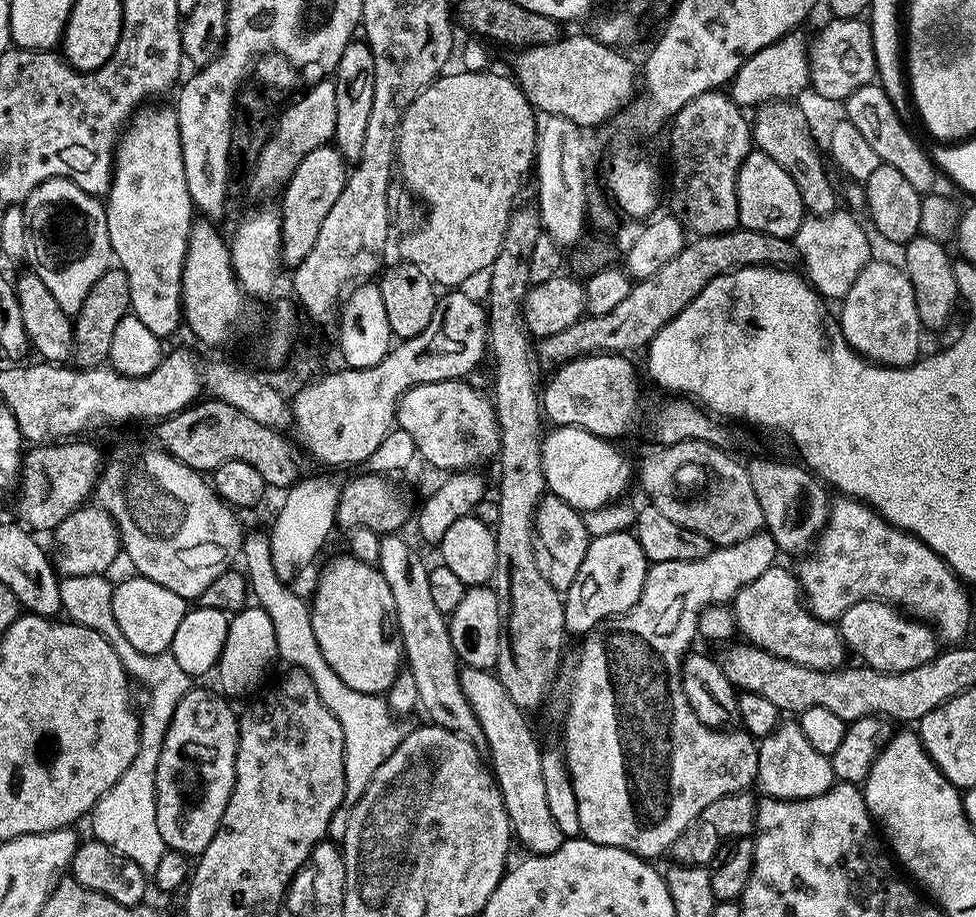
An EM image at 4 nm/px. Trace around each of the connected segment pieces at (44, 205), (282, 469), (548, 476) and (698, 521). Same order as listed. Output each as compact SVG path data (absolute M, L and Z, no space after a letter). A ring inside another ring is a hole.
M50 178L42 182L31 192L23 202L25 214L25 225L28 227L28 251L27 262L31 271L46 282L46 287L50 294L70 314L78 313L82 310L82 302L86 302L86 294L90 294L90 286L106 274L106 270L113 267L114 257L110 246L110 234L106 226L106 207L102 203L101 197L91 196L89 192L82 190L73 180L66 178Z
M215 398L201 399L189 408L183 408L181 412L175 412L173 416L159 421L155 428L155 443L174 458L178 458L178 462L190 466L195 472L201 474L215 472L218 466L222 466L222 462L246 462L249 466L254 466L254 470L258 470L258 474L262 474L265 485L269 489L287 490L306 472L304 471L305 453L291 439L288 441L284 437L283 431L262 426L262 422L254 422L254 418L250 418L250 414L242 414L242 410Z
M556 426L545 435L542 446L544 483L551 495L562 498L571 508L583 514L607 508L619 501L620 496L634 480L631 464L611 440L590 434L581 428Z
M683 440L677 444L666 444L653 447L653 452L638 464L638 484L644 487L649 496L651 507L662 510L670 522L678 522L678 526L686 526L686 530L694 530L706 538L710 538L713 546L737 544L746 538L755 536L764 528L762 505L754 494L754 486L750 486L747 467L735 460L735 455L725 449L716 448L713 444L704 444L701 440ZM687 464L701 464L708 468L712 481L708 484L708 493L701 500L687 500L680 496L680 484L676 475Z

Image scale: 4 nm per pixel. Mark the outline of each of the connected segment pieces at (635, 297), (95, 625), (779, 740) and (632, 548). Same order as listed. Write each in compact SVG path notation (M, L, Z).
M737 227L734 232L717 236L696 236L689 239L678 258L666 262L658 274L650 274L650 278L635 281L626 298L610 313L585 315L574 322L574 326L566 326L566 330L558 334L543 337L538 344L539 359L541 356L551 366L559 366L580 356L632 354L635 348L647 349L654 334L658 334L658 330L670 323L683 308L690 306L690 302L694 302L694 298L698 298L701 290L714 278L735 272L737 268L788 268L795 265L797 260L798 253L791 239L774 238L749 228Z
M101 574L97 580L79 580L77 576L66 576L61 579L60 603L63 615L73 624L81 624L90 630L98 630L110 646L114 646L114 654L122 658L122 666L129 677L137 685L140 684L148 691L148 705L143 705L140 712L140 745L138 754L130 766L126 766L126 774L102 794L95 808L90 813L92 820L91 835L106 846L118 850L130 862L138 862L145 874L155 873L159 860L162 858L165 846L162 836L158 834L156 825L156 771L158 758L162 750L162 742L166 738L166 730L174 718L174 710L178 710L178 702L194 686L193 677L188 676L172 653L164 651L158 654L140 653L133 643L119 629L114 618L114 606L111 605L113 581Z
M781 722L770 735L763 737L756 748L758 770L755 783L760 784L765 797L774 800L801 800L814 798L823 792L829 792L837 783L829 757L818 754L810 742L806 742L806 734L802 734L799 723Z
M631 531L591 537L586 558L582 558L582 566L578 566L578 578L574 578L567 592L563 593L565 633L569 637L583 637L605 620L630 611L642 594L649 567L642 546Z

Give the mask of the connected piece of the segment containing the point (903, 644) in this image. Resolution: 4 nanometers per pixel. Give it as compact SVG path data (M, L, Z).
M887 600L854 602L838 621L845 649L857 656L857 661L879 672L901 672L922 662L930 662L938 651L938 637L929 625L909 618Z

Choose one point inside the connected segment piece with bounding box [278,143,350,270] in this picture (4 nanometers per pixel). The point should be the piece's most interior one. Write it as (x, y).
(310, 193)

